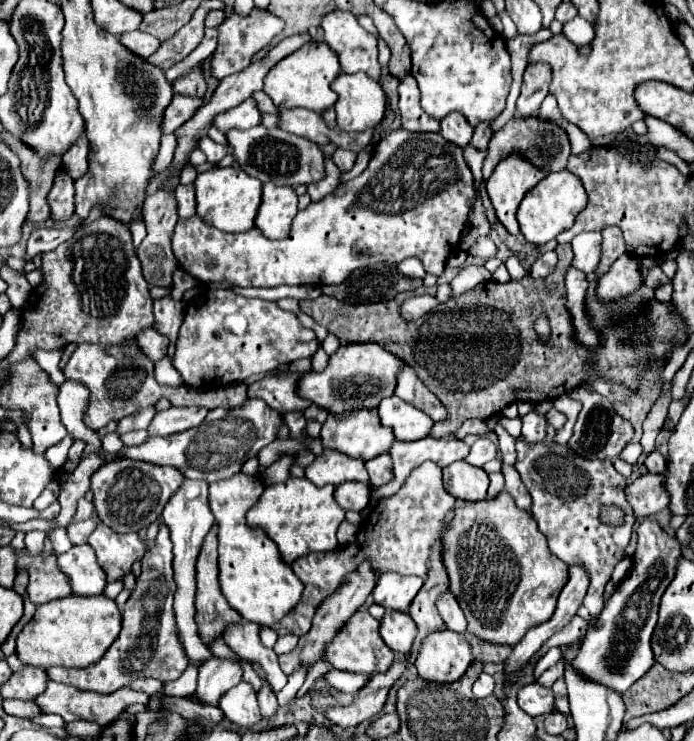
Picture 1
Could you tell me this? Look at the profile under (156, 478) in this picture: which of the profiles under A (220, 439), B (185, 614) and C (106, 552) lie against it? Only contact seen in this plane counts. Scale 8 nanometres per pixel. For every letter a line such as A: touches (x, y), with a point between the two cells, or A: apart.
A: touches (157, 464)
B: touches (171, 496)
C: touches (115, 530)

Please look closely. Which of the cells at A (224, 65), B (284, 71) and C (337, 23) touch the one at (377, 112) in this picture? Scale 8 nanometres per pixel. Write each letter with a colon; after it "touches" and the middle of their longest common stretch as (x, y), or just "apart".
A: apart
B: touches (335, 90)
C: touches (361, 71)

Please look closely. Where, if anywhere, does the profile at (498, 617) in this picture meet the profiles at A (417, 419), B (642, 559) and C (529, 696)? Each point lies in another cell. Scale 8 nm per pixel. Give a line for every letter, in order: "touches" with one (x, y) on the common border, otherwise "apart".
A: apart
B: apart
C: apart

